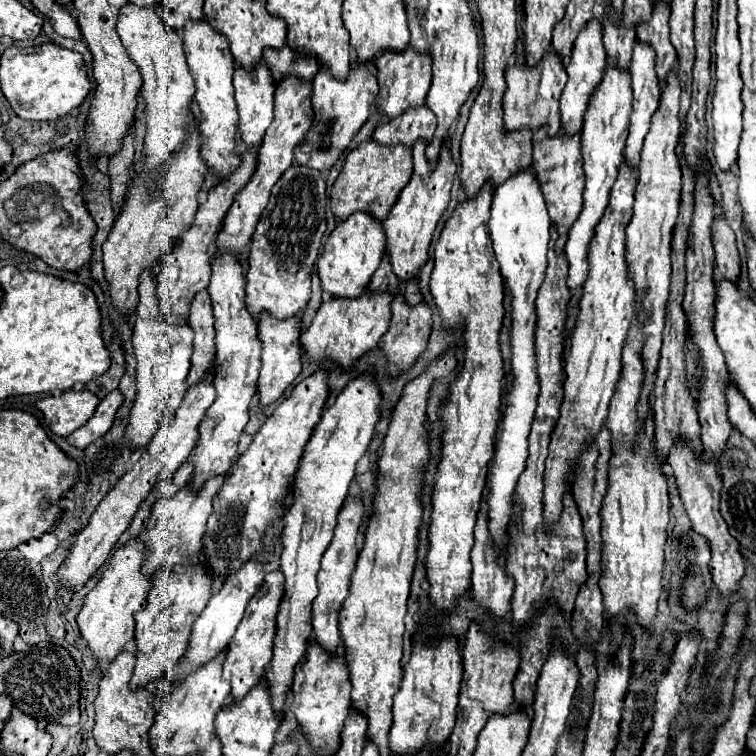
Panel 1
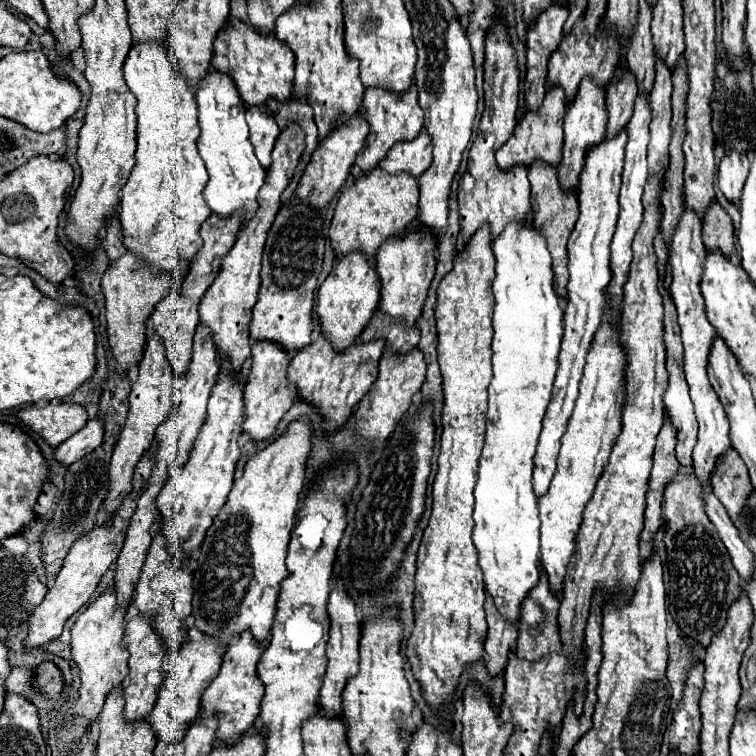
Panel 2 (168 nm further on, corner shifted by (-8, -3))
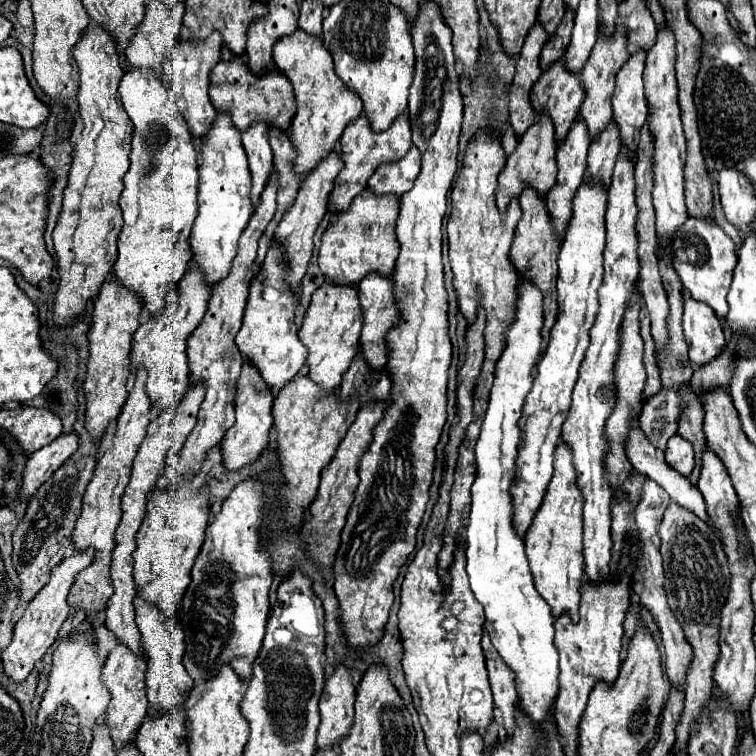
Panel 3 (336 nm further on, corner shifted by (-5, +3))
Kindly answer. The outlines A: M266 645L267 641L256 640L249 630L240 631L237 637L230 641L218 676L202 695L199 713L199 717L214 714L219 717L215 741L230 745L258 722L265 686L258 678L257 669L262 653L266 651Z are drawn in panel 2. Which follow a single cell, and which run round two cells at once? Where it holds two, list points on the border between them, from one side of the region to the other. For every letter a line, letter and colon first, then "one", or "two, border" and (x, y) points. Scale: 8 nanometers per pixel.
A: one

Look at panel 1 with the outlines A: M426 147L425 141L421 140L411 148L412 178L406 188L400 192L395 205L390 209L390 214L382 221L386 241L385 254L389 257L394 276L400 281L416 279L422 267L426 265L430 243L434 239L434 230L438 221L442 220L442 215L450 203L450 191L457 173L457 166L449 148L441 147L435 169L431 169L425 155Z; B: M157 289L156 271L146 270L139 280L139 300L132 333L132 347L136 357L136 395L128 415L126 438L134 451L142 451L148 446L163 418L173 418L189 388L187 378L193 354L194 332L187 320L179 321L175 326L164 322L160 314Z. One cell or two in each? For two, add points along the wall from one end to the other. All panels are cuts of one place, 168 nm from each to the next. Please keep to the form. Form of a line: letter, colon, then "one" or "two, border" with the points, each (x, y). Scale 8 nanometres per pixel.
A: one
B: one

